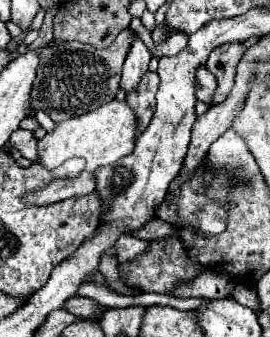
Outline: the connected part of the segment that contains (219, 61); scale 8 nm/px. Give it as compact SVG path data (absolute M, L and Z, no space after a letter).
M230 42L230 44L222 44L218 46L208 62L206 68L216 76L218 80L218 88L214 92L212 104L220 104L226 100L226 96L230 94L230 90L234 88L234 76L236 76L236 66L244 54L244 46L240 42Z

